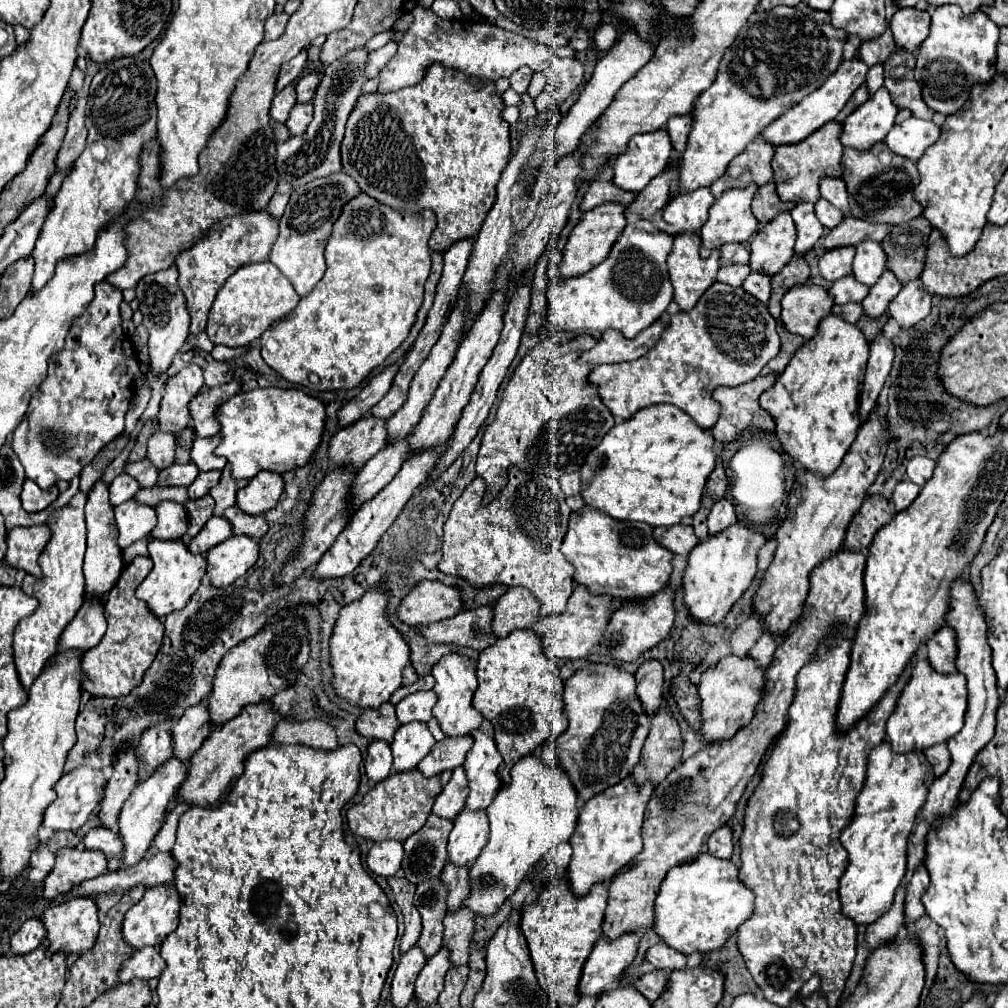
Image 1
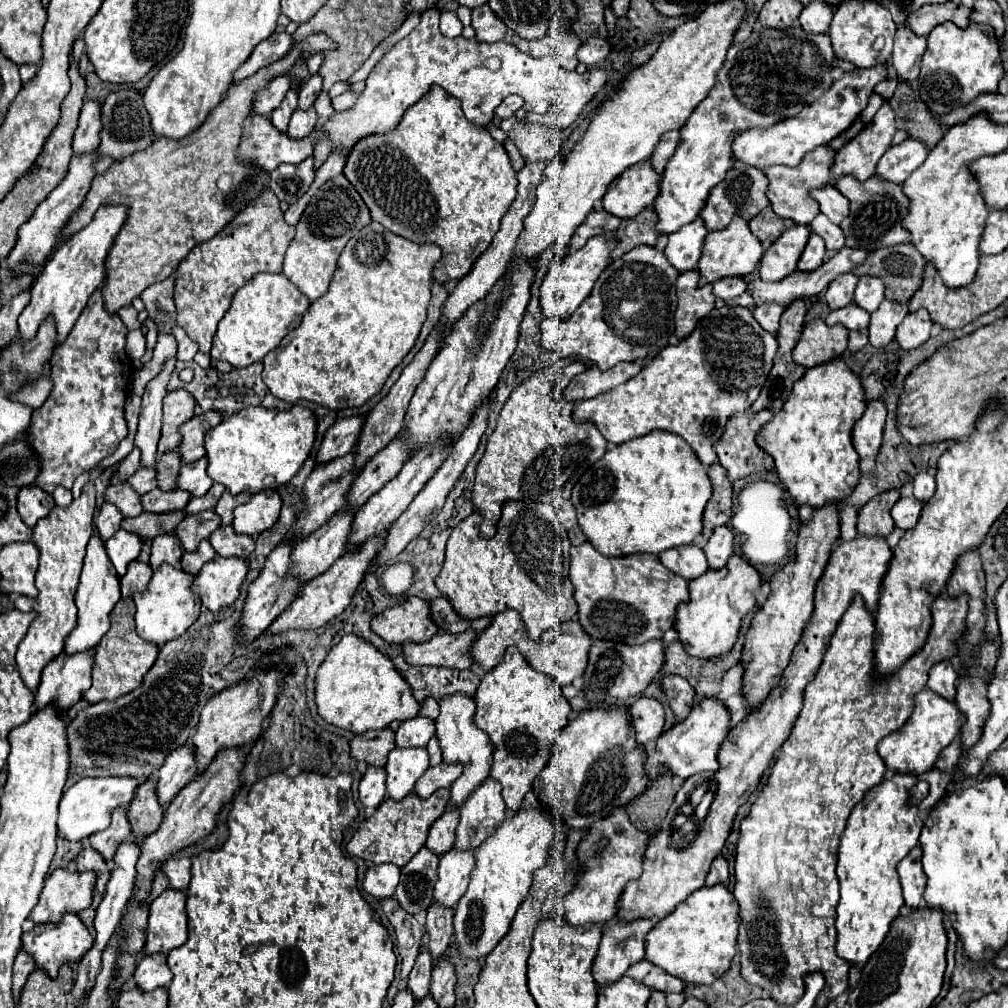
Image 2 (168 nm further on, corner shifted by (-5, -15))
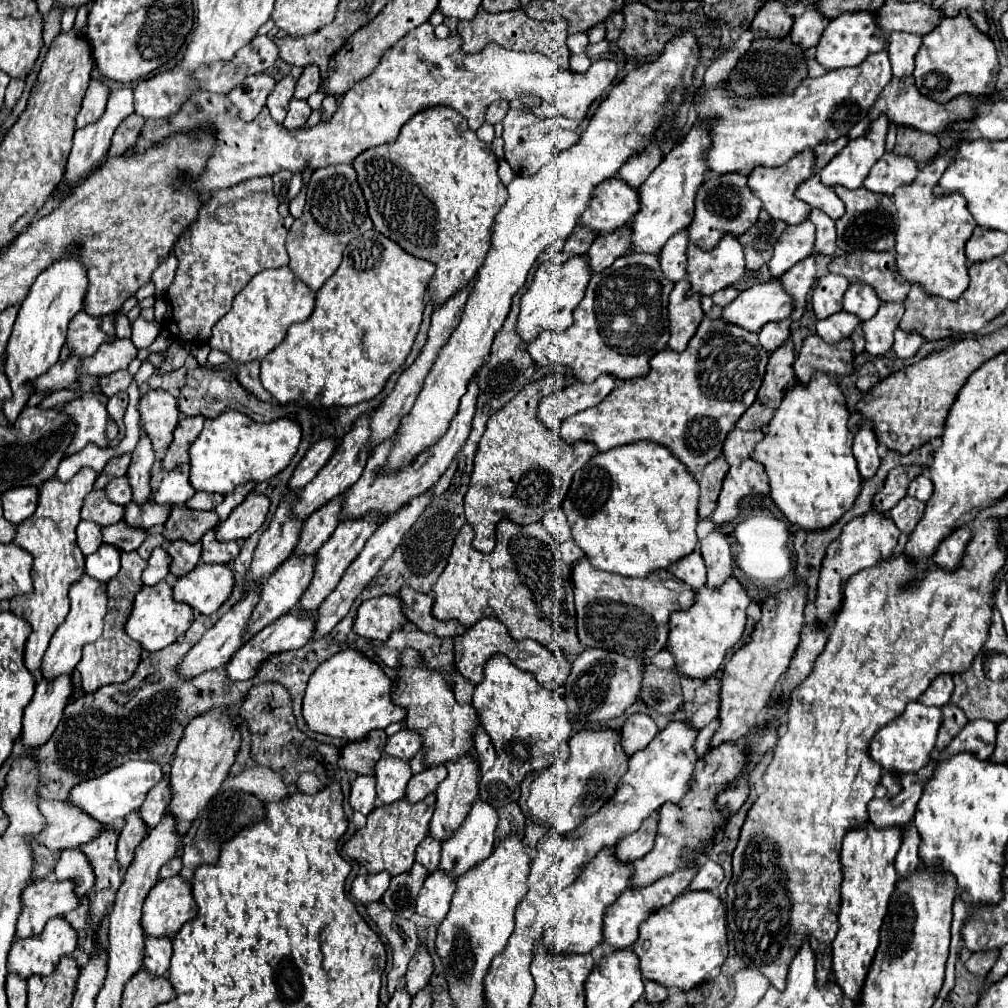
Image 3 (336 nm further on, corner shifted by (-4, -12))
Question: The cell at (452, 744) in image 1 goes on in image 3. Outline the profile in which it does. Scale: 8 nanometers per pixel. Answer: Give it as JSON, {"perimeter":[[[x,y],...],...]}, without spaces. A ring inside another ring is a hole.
{"perimeter":[[[443,765],[431,767],[431,769],[423,769],[421,773],[417,773],[417,775],[413,775],[413,777],[409,779],[405,799],[407,799],[409,803],[421,801],[425,795],[435,793],[437,785],[439,785],[445,777],[447,777],[447,769],[445,769]]]}

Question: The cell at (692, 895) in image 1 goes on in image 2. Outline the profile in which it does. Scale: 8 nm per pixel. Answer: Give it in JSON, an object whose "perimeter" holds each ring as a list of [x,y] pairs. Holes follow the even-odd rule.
{"perimeter":[[[716,856],[706,876],[706,886],[692,892],[672,914],[660,920],[646,936],[646,960],[664,968],[666,972],[694,984],[712,984],[722,976],[736,954],[738,936],[738,902],[734,894],[724,886],[728,882],[728,862],[724,856]]]}

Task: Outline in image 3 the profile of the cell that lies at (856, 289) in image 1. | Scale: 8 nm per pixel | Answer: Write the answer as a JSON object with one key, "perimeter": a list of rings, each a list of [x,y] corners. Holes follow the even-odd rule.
{"perimeter":[[[839,311],[833,317],[817,321],[817,335],[827,343],[837,343],[843,337],[849,337],[859,323],[861,321],[857,317],[853,317],[845,311]]]}

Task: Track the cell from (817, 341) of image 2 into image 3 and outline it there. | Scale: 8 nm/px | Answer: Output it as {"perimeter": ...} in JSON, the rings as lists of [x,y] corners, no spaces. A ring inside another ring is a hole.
{"perimeter":[[[811,335],[805,339],[795,363],[795,375],[801,385],[809,383],[811,371],[825,375],[851,375],[853,373],[853,341],[843,339],[841,343],[829,345],[821,337]]]}

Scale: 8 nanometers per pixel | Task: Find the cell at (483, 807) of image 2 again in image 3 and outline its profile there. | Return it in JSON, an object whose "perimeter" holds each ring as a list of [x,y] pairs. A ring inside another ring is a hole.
{"perimeter":[[[475,801],[467,819],[463,821],[463,825],[453,833],[453,837],[449,841],[443,843],[439,869],[445,871],[447,875],[451,875],[453,879],[457,879],[463,873],[467,873],[469,869],[473,869],[475,865],[479,865],[483,859],[487,859],[493,853],[495,827],[497,827],[497,811],[491,805],[487,805],[485,801]]]}

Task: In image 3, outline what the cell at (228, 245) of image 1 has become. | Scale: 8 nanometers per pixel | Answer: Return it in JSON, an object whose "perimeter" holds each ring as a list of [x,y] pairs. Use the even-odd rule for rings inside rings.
{"perimeter":[[[253,177],[235,187],[213,191],[201,203],[197,219],[173,247],[179,267],[165,295],[165,329],[175,339],[209,341],[213,325],[231,309],[235,295],[253,275],[287,265],[287,229],[283,229],[277,207],[271,177]]]}

